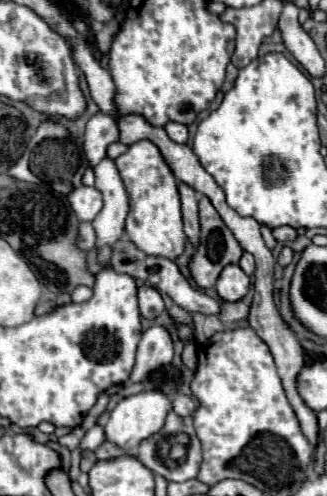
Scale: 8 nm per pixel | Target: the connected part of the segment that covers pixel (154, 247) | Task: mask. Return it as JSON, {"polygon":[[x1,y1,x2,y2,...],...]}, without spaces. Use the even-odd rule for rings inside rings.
{"polygon":[[139,140,127,146,127,152,123,152,115,160,115,164,121,170,125,190,129,192,131,210,125,220,125,232,129,240,149,256,163,256,169,260,181,256,185,248,185,232,181,220,177,178,161,156,159,148,149,140]]}

